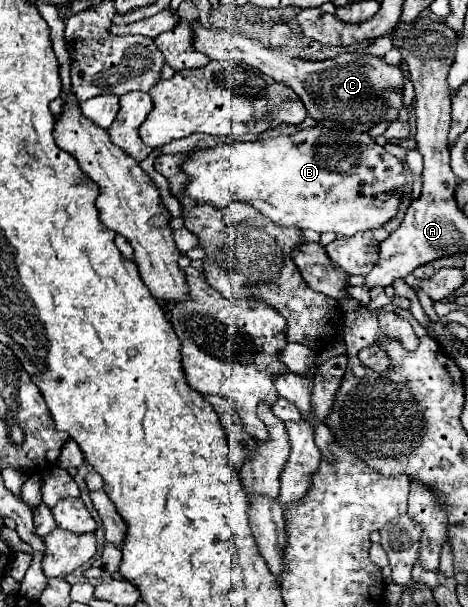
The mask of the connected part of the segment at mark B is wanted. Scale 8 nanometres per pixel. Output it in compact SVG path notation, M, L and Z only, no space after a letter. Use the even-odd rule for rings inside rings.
M322 125L318 127L310 127L310 129L302 129L294 135L278 135L278 137L270 137L270 139L262 139L262 141L246 141L246 143L240 143L240 141L232 141L232 143L222 143L214 149L200 149L200 151L194 151L194 153L188 153L188 159L182 167L182 171L190 177L190 183L186 185L186 197L194 199L194 201L202 201L202 203L210 203L218 209L222 207L228 207L232 205L234 201L244 201L244 203L250 203L252 207L256 207L260 213L264 213L266 217L270 217L276 225L282 225L282 227L298 227L298 229L314 229L318 233L324 233L324 231L334 231L336 235L356 235L358 231L370 231L370 229L378 229L382 227L384 223L388 223L392 217L396 217L398 213L398 205L400 205L400 197L402 197L402 191L406 189L406 167L404 163L390 155L382 145L378 145L368 133L356 133L356 131L332 131L332 129L326 129Z

